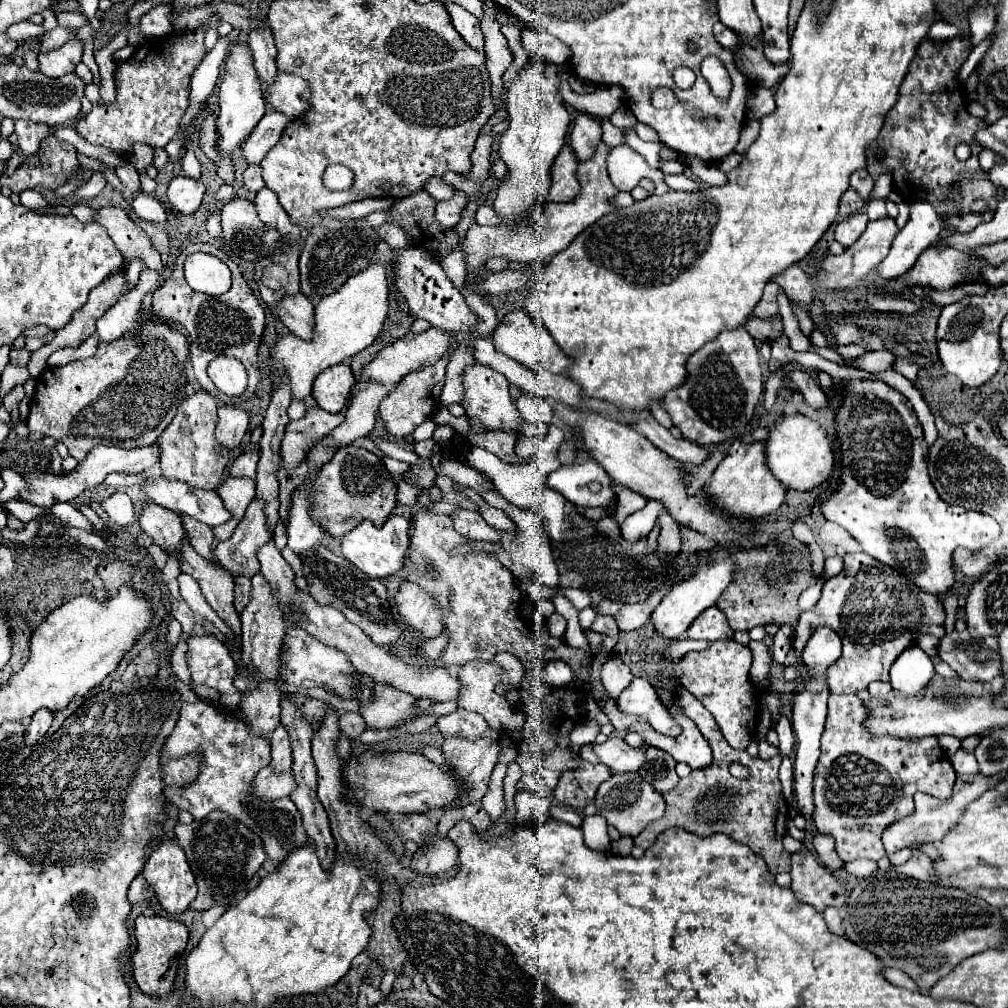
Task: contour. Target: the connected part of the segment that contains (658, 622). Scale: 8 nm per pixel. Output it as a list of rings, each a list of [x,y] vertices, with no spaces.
[[[722,559],[722,561],[710,561],[704,563],[696,575],[676,583],[660,601],[660,605],[652,611],[650,621],[652,627],[666,639],[680,639],[686,629],[692,625],[692,621],[708,607],[716,605],[720,593],[724,591],[724,587],[730,583],[732,579],[732,571],[734,571],[734,559]]]

